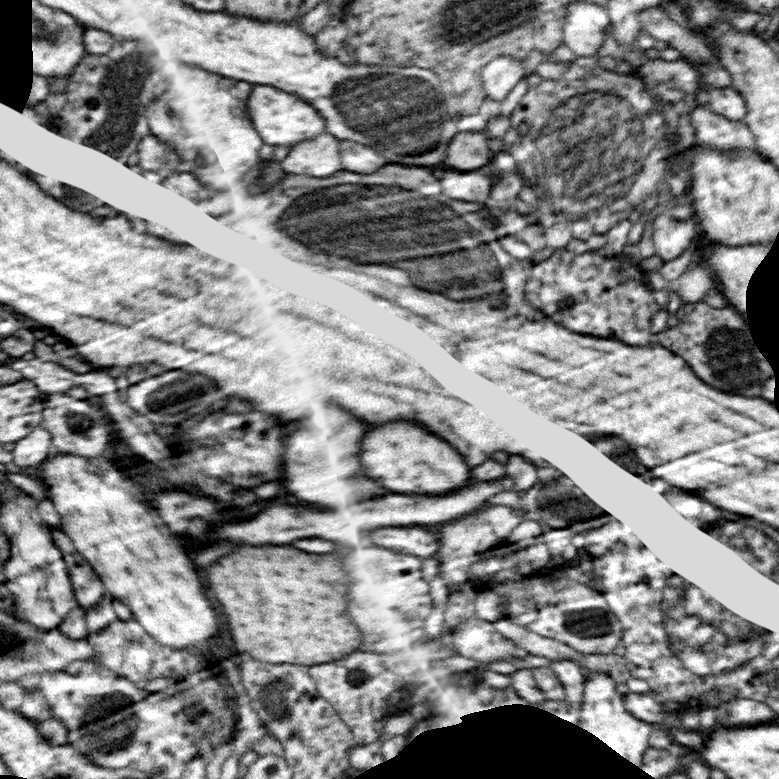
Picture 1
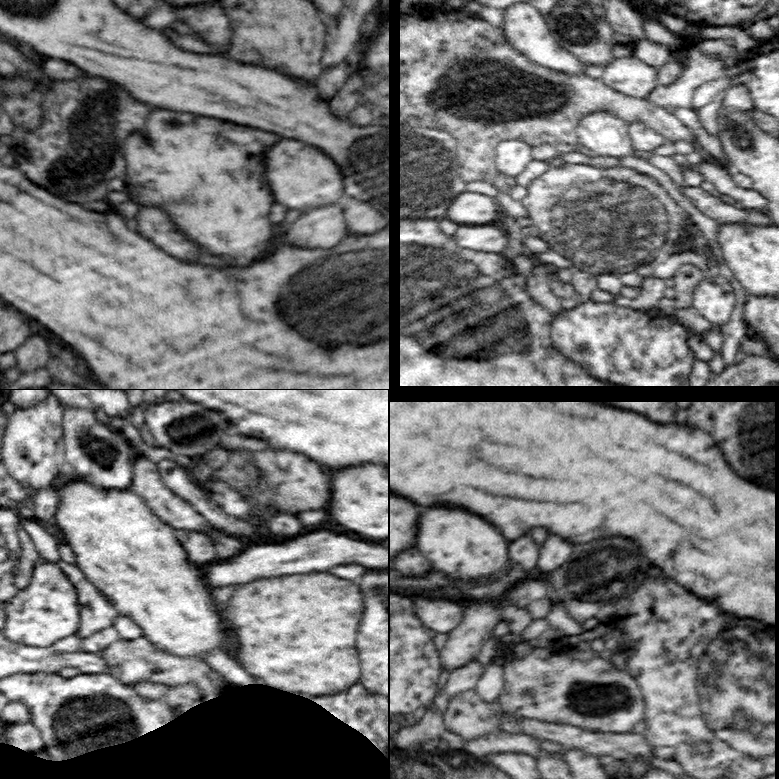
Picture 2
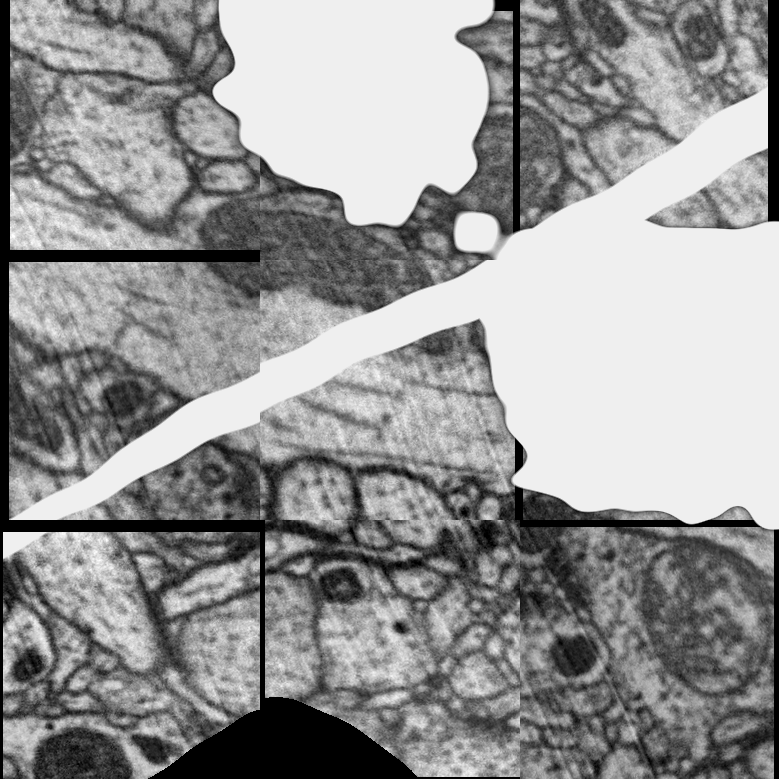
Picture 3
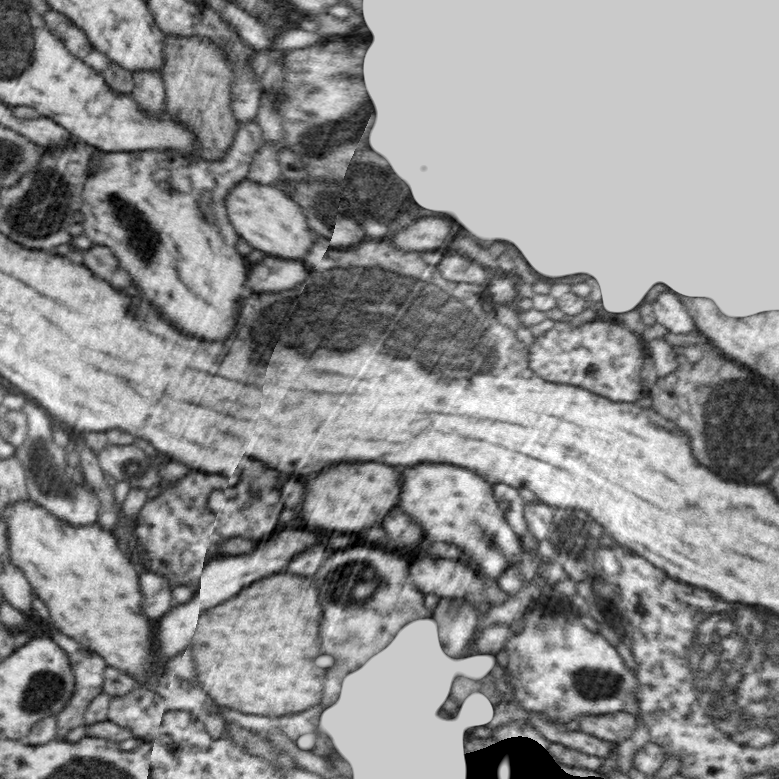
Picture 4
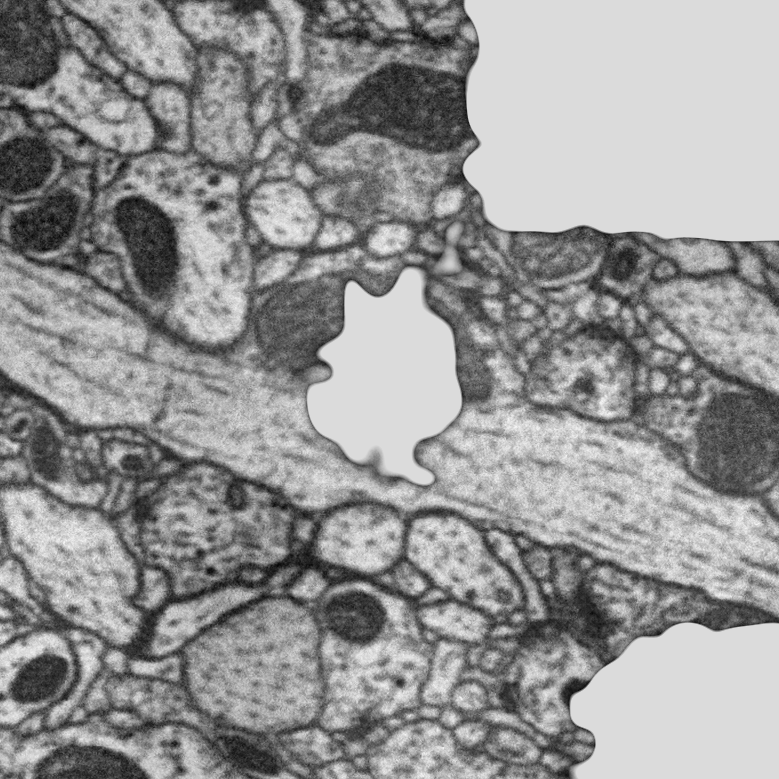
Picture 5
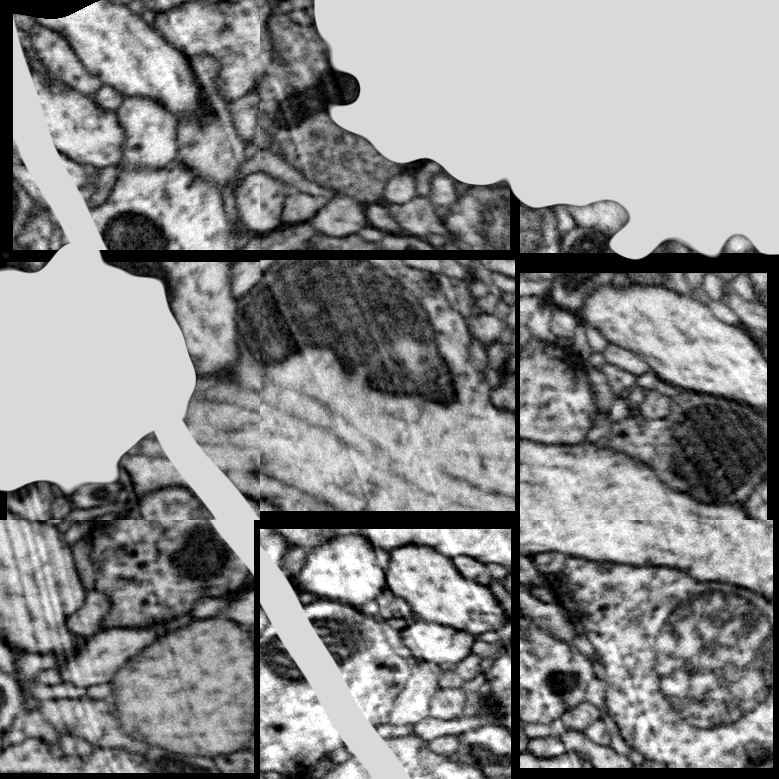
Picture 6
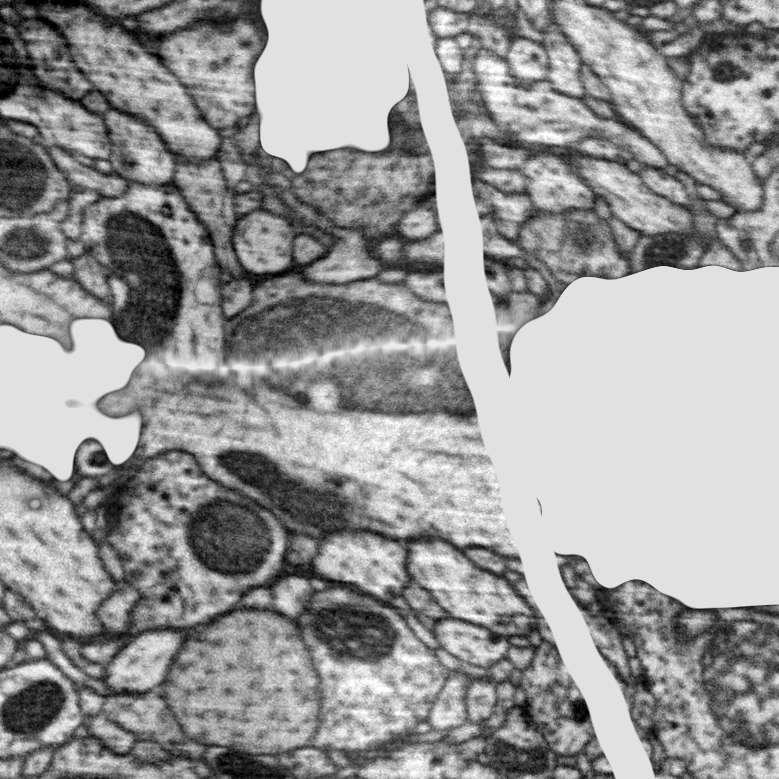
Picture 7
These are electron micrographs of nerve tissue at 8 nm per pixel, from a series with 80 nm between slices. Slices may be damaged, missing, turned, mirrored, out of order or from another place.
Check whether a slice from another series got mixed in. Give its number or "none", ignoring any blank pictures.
none

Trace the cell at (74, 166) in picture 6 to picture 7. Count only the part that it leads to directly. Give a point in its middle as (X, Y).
(80, 175)

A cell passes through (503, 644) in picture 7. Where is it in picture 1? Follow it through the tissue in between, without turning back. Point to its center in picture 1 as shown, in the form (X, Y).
(413, 542)

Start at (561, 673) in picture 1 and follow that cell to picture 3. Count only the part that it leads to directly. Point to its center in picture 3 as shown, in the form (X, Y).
(593, 744)

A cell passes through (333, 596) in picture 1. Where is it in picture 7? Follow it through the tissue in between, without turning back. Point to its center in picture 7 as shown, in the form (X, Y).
(250, 685)

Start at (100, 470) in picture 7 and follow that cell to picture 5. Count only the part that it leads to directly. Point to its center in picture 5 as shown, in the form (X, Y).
(129, 459)

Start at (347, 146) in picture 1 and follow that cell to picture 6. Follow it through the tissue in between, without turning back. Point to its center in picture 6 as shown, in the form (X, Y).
(298, 207)

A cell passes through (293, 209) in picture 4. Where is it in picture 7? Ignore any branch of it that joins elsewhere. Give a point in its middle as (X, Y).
(262, 243)

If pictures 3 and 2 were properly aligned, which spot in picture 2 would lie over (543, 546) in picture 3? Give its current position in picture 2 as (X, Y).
(602, 600)

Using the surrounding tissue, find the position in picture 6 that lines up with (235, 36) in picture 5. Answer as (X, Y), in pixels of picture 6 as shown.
(220, 26)

